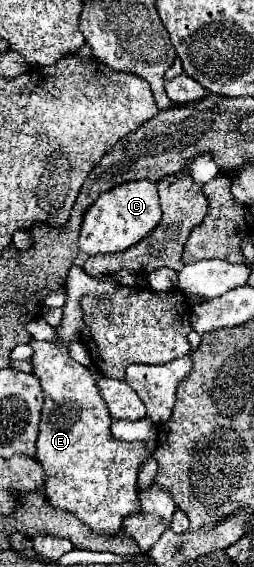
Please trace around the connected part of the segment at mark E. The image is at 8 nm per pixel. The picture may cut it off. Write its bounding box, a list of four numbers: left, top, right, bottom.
[31,266,147,536]

